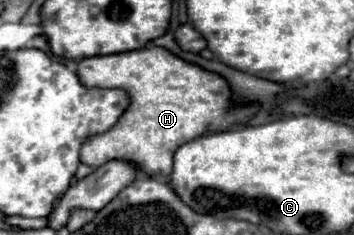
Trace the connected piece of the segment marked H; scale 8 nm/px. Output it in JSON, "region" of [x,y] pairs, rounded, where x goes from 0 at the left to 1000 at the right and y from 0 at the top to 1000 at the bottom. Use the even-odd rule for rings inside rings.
{"region":[[[458,200],[243,243],[220,268],[215,319],[237,370],[345,379],[367,421],[362,464],[316,549],[249,583],[249,600],[226,626],[226,685],[260,711],[282,711],[311,677],[356,677],[384,694],[412,745],[475,745],[492,643],[531,591],[695,523],[723,481],[723,447],[655,447],[650,370],[621,319],[537,277]]]}

